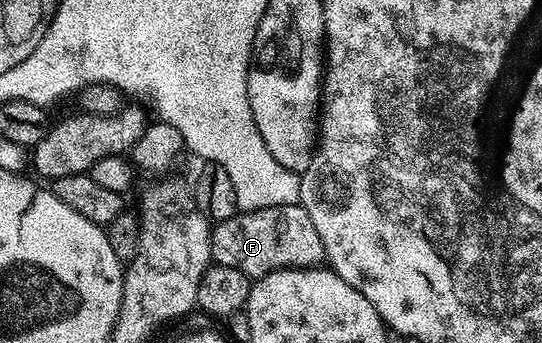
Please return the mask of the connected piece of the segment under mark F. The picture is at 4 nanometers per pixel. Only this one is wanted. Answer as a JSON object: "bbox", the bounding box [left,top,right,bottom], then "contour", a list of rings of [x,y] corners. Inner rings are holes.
{"bbox":[210,203,325,280],"contour":[[[300,203],[239,211],[217,221],[210,231],[212,260],[241,270],[251,280],[260,279],[276,269],[315,267],[325,259],[318,230]]]}

